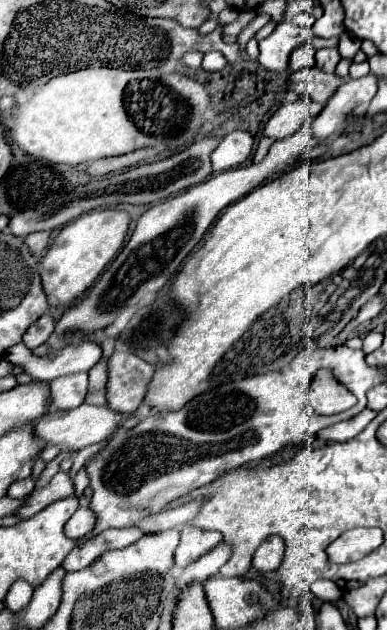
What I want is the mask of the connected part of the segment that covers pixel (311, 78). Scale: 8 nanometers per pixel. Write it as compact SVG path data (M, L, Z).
M314 67L292 73L288 87L298 95L310 95L314 97L314 101L326 103L334 95L334 91L346 81L348 77L338 77L336 73L324 73L322 69Z

